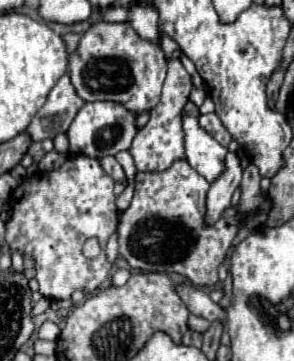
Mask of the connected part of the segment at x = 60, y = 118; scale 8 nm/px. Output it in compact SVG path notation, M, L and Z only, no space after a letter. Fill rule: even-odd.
M62 75L56 85L52 87L48 101L44 107L36 113L32 123L28 125L28 133L32 141L42 139L54 139L58 133L66 133L72 119L76 117L76 111L84 107L84 99L80 99L70 83L70 75Z

